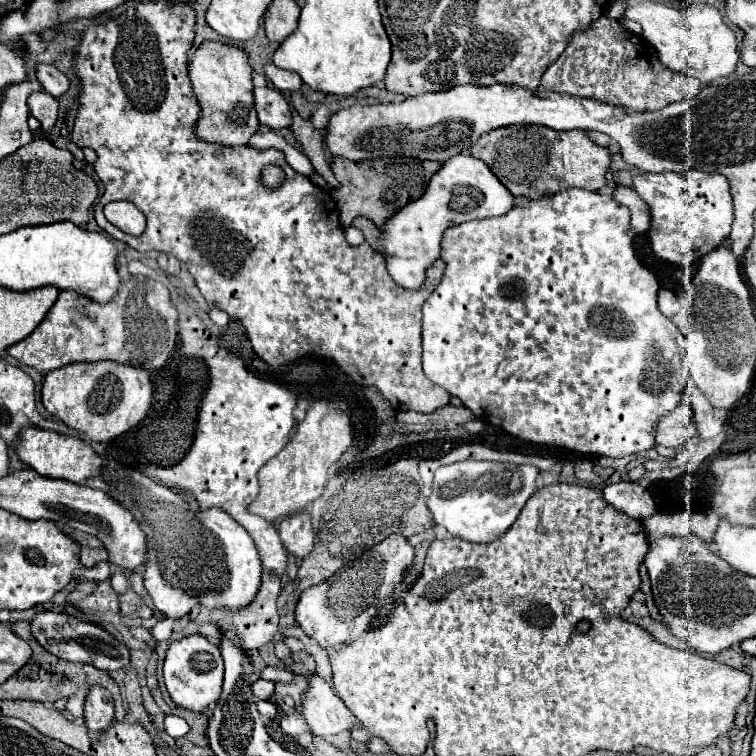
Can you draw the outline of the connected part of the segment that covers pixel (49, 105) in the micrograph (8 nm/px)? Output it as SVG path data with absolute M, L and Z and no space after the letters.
M45 91L31 93L29 113L41 123L41 129L49 131L57 121L57 99Z

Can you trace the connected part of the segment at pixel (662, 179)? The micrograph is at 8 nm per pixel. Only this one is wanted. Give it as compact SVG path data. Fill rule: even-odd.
M641 173L633 177L633 189L651 209L649 239L657 257L675 265L689 265L693 259L713 251L729 233L733 203L729 181L719 173Z

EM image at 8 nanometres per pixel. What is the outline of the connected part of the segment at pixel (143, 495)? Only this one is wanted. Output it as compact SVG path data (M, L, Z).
M25 427L15 451L19 459L39 471L39 475L83 483L83 487L97 487L129 507L131 515L139 519L139 527L143 527L143 533L147 535L143 585L153 599L153 605L165 617L181 619L197 605L209 611L239 611L251 605L251 599L259 593L263 573L259 551L251 535L247 535L247 531L223 509L191 511L189 503L179 493L113 459L99 457L91 445L79 437Z

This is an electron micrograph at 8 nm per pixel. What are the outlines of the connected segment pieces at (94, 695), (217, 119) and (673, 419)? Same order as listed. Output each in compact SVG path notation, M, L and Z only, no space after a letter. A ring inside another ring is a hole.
M95 685L89 689L85 699L85 723L89 727L91 739L97 739L97 733L107 729L113 721L113 699L107 689Z
M205 41L195 49L189 61L189 79L201 107L195 135L203 141L227 147L247 145L249 137L257 133L259 127L253 105L253 69L247 53L233 45Z
M683 399L669 415L661 419L657 425L655 441L663 447L681 447L689 439L695 437L695 423L693 423L693 409L687 399Z

